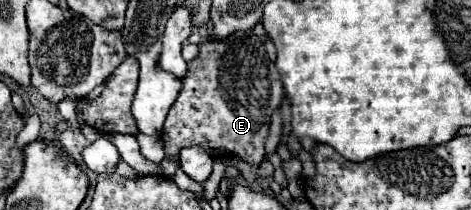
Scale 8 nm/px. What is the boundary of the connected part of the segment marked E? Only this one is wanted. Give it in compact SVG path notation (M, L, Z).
M257 23L247 31L235 31L225 39L201 41L199 55L187 63L183 89L175 105L171 107L161 131L161 139L165 143L165 157L179 159L181 149L199 145L199 147L205 147L211 157L237 155L257 169L265 159L265 139L269 135L271 115L285 97L283 81L275 67L275 59L277 59L277 49L261 23Z

